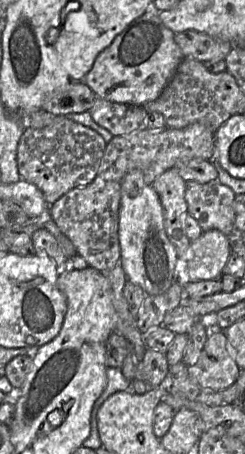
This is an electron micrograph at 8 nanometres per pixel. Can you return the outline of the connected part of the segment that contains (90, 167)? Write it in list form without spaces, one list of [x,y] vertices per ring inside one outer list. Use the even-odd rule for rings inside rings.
[[[57,115],[44,128],[26,126],[17,147],[20,178],[34,184],[50,205],[75,187],[89,184],[95,177],[107,142],[93,129],[64,115]]]

